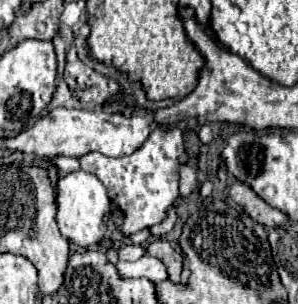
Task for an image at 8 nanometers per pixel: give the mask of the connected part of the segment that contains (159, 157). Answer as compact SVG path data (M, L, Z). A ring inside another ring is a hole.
M159 124L149 138L129 156L109 158L99 152L89 152L79 158L85 172L95 172L107 188L107 196L123 212L123 234L135 234L143 228L161 224L169 208L177 208L183 198L179 194L179 156L185 154L183 132L179 126Z

